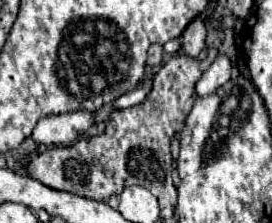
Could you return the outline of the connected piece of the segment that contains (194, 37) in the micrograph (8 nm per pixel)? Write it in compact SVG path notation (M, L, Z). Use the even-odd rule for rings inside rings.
M196 17L182 35L182 53L188 57L198 57L198 53L206 47L206 25L200 17Z

